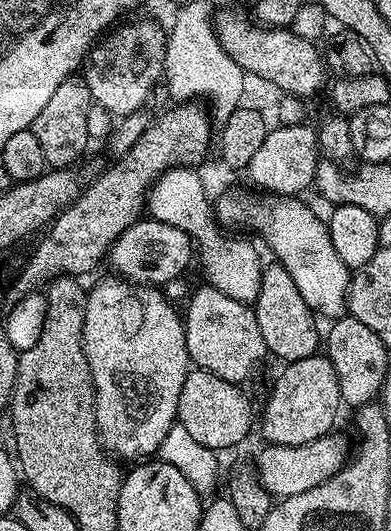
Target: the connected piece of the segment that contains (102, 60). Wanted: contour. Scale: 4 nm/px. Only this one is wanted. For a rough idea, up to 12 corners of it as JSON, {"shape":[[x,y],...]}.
{"shape":[[152,20],[113,27],[82,68],[93,104],[139,111],[168,40]]}

